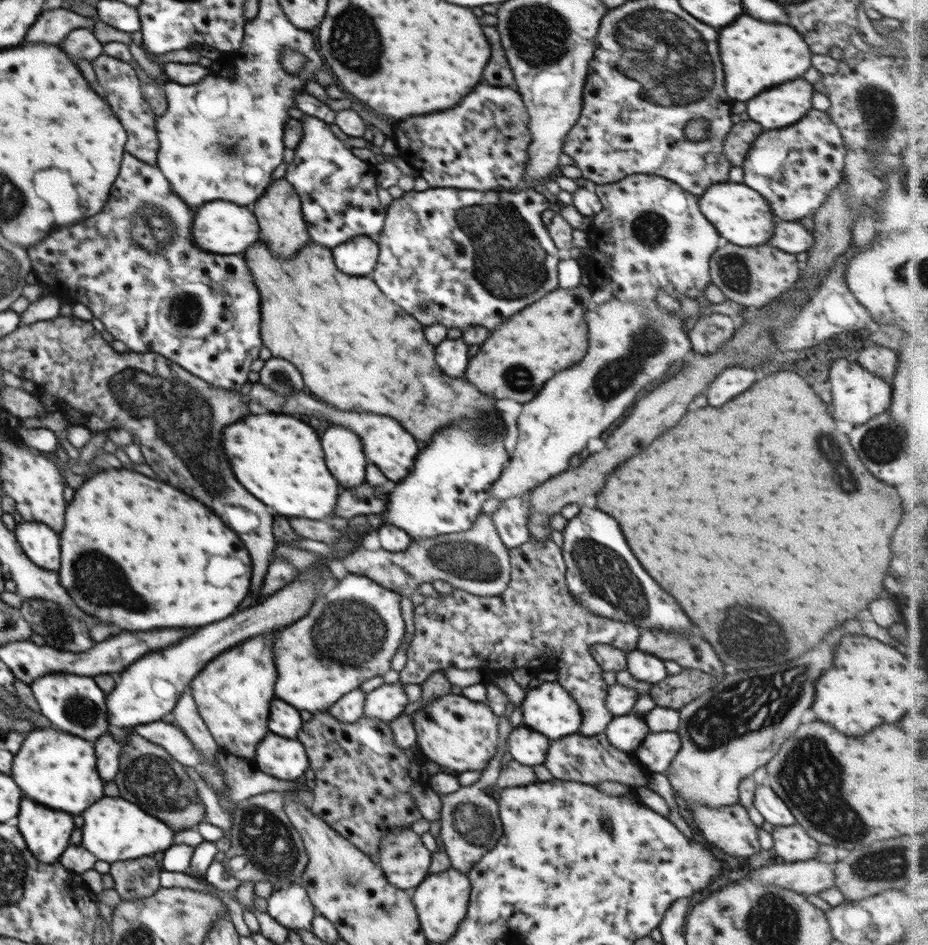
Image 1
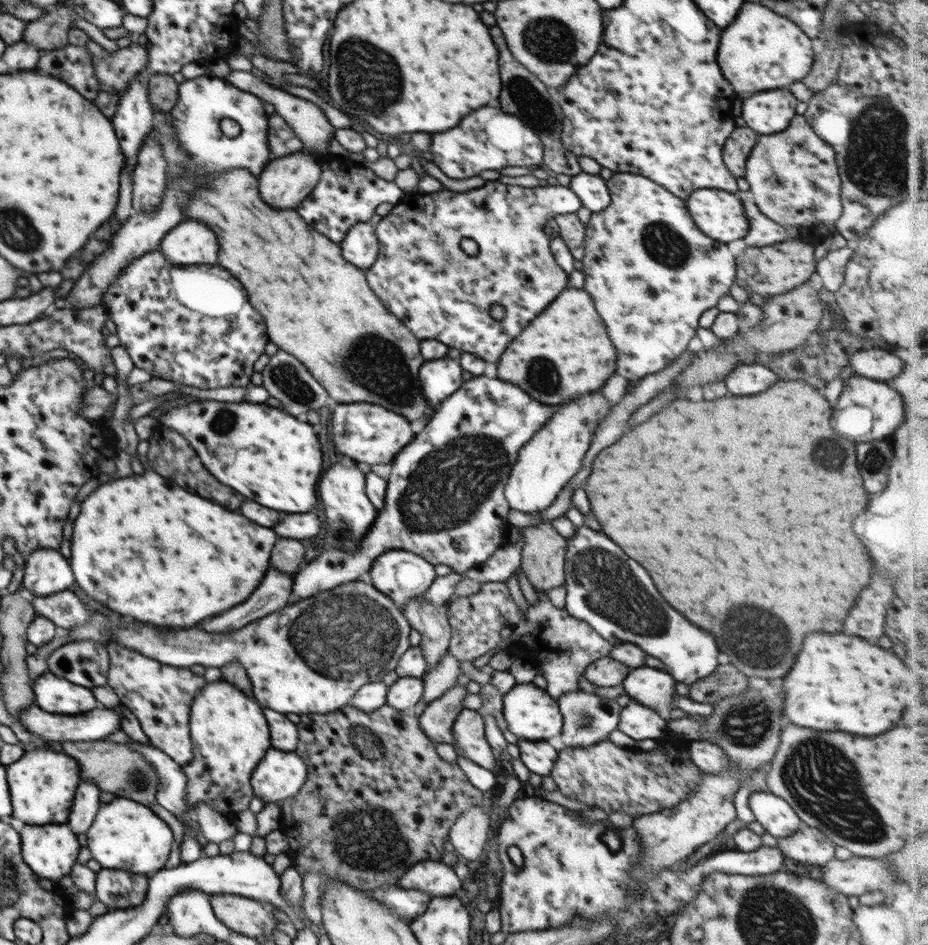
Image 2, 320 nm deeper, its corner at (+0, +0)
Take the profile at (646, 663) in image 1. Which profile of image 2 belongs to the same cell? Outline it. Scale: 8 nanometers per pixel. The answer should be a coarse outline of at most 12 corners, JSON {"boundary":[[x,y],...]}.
{"boundary":[[644,664],[621,684],[633,702],[668,719],[677,680]]}

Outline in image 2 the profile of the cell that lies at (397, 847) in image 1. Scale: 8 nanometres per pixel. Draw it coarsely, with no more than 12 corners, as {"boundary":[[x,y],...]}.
{"boundary":[[442,860],[413,864],[398,886],[442,897],[462,881]]}

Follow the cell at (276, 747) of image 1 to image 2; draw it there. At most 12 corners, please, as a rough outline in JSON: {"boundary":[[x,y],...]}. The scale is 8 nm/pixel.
{"boundary":[[270,747],[252,773],[262,802],[290,799],[307,766],[295,751]]}

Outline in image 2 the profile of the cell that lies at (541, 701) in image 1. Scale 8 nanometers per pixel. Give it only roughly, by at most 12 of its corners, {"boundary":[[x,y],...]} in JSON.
{"boundary":[[533,683],[503,696],[507,729],[548,741],[564,726],[557,699]]}

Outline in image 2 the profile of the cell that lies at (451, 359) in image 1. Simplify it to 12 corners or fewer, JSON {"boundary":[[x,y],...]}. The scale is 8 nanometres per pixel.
{"boundary":[[448,356],[420,368],[423,395],[435,409],[462,386],[459,361]]}

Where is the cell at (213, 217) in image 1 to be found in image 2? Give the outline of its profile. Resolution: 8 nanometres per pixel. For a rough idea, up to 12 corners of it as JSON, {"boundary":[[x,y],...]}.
{"boundary":[[202,222],[171,228],[159,245],[176,265],[216,264],[216,234]]}

